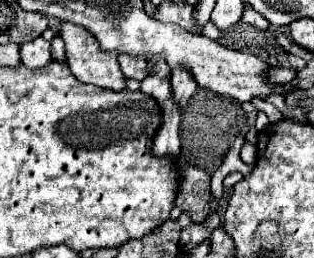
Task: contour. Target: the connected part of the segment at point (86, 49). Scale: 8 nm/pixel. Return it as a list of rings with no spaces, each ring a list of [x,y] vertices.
[[[59,23],[57,31],[65,41],[69,69],[81,83],[91,83],[111,91],[125,89],[125,77],[119,69],[117,55],[99,49],[99,43],[87,29],[75,23]]]

